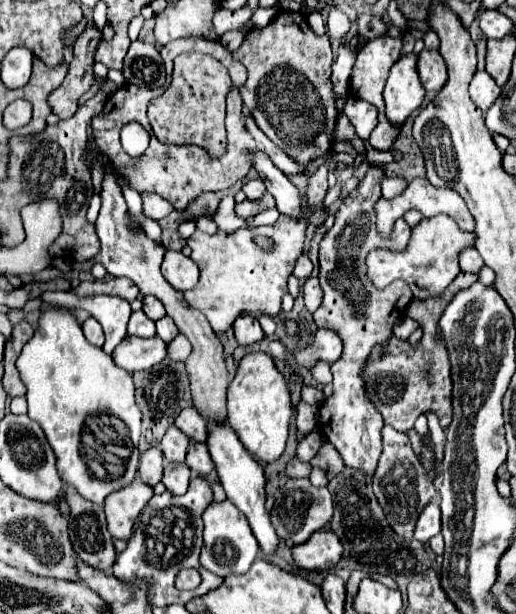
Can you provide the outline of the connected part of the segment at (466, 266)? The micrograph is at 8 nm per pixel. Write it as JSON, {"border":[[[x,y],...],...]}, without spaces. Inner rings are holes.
{"border":[[[467,248],[461,252],[459,256],[459,264],[461,264],[461,270],[463,272],[469,272],[469,274],[479,274],[479,270],[483,268],[483,258],[479,256],[479,252],[475,248]]]}

